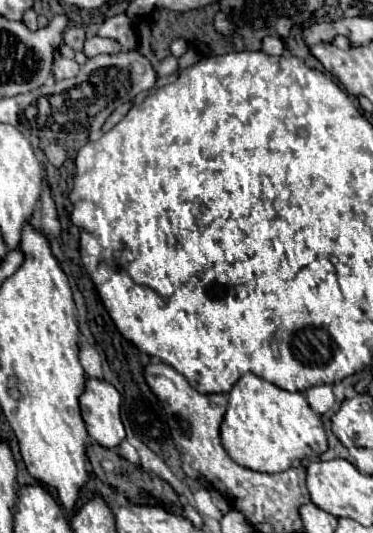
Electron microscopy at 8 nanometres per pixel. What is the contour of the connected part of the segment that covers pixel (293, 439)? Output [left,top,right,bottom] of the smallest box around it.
[221,373,327,473]

